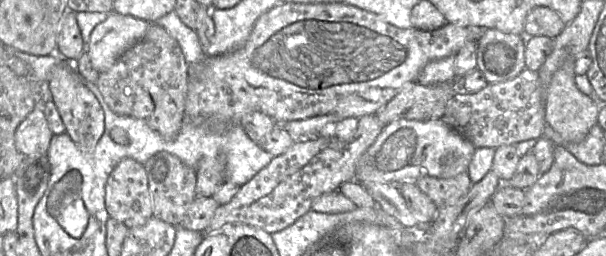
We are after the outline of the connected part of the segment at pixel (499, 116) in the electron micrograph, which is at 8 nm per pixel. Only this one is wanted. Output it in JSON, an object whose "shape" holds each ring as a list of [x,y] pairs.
{"shape":[[[524,68],[515,78],[487,84],[476,93],[465,93],[461,89],[447,103],[441,120],[453,131],[471,142],[475,148],[496,149],[503,145],[515,145],[526,140],[538,140],[543,136],[546,125],[543,104],[543,88],[537,71]]]}

